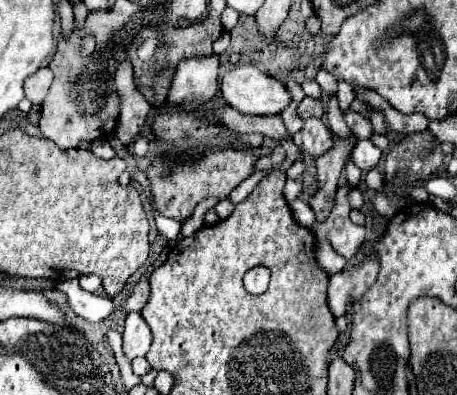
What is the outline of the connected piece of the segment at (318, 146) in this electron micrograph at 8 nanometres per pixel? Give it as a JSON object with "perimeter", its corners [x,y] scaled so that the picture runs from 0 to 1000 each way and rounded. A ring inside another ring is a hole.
{"perimeter":[[[672,301],[663,327],[641,342],[641,362],[685,403],[711,392],[729,372],[729,342],[702,301]]]}

